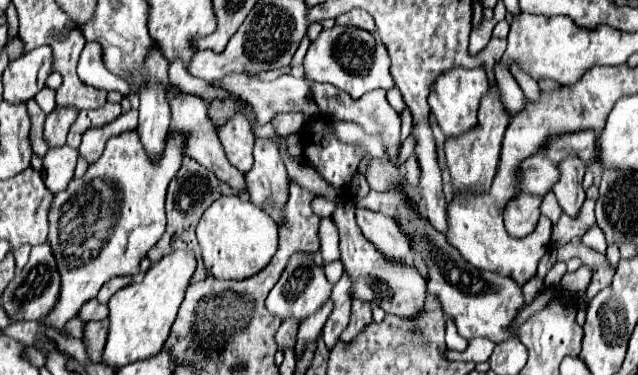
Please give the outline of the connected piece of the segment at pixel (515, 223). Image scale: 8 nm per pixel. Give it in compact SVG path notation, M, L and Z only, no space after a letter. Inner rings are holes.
M520 194L504 210L504 224L510 236L524 238L534 232L540 218L540 196Z

